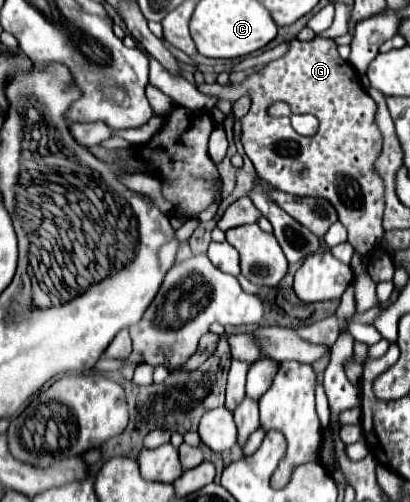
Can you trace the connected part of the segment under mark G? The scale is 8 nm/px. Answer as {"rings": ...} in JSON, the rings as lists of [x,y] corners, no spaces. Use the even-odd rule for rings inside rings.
{"rings":[[[316,36],[310,42],[292,40],[284,58],[266,64],[264,70],[246,78],[242,86],[202,84],[198,90],[232,102],[250,90],[252,108],[242,118],[242,144],[258,176],[270,186],[296,196],[326,198],[346,226],[348,242],[354,250],[364,256],[374,252],[384,238],[384,188],[382,178],[374,172],[374,160],[382,150],[382,132],[374,124],[378,106],[360,86],[354,68],[340,58],[332,38]],[[278,100],[288,102],[292,114],[318,116],[318,134],[310,138],[300,136],[290,128],[288,116],[268,116],[268,106]]]}

